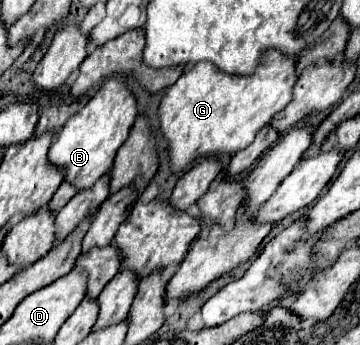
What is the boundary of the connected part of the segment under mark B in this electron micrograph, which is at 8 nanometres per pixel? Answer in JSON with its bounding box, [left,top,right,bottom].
[48,78,136,190]

